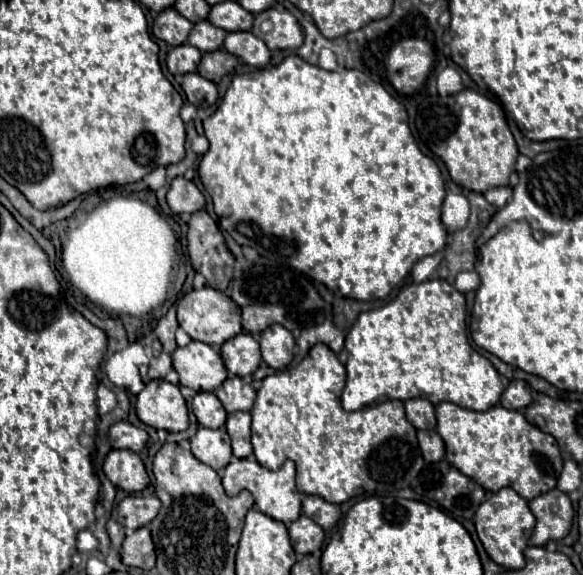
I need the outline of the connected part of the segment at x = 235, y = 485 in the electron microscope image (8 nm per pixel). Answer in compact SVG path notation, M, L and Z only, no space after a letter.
M233 457L231 463L223 469L221 481L223 481L223 489L227 495L237 495L241 489L251 491L251 495L255 497L257 509L275 521L291 523L293 519L297 519L301 515L301 499L303 497L295 487L295 463L293 461L285 461L283 467L277 471L269 471L269 469L261 467L255 459Z

